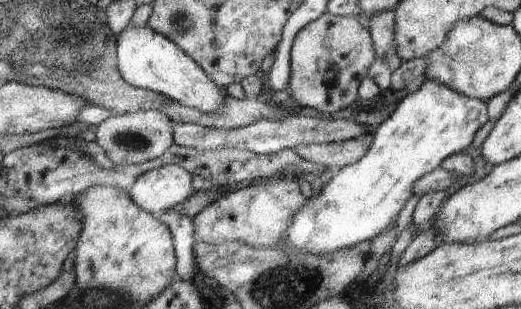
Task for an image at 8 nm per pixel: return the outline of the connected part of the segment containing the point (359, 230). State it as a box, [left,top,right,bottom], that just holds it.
[285,81,488,254]

